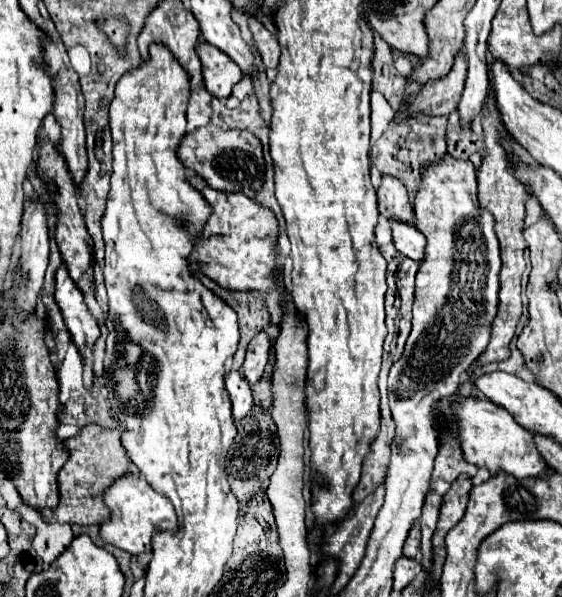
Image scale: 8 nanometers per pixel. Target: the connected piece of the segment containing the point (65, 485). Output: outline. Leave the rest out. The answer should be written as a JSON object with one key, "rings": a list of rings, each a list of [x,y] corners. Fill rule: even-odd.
{"rings":[[[85,425],[73,437],[65,441],[65,449],[69,453],[67,463],[57,473],[59,481],[59,505],[55,509],[41,509],[39,515],[45,523],[77,523],[77,525],[101,525],[109,511],[101,501],[101,493],[109,487],[109,481],[121,477],[121,473],[129,471],[127,453],[119,441],[121,431],[105,429],[99,425]]]}

